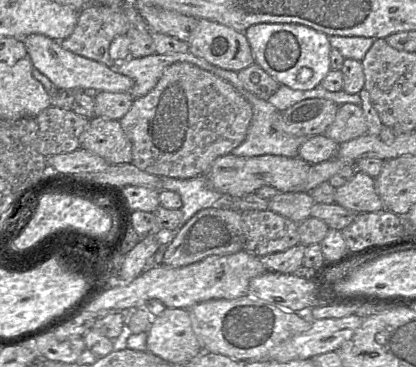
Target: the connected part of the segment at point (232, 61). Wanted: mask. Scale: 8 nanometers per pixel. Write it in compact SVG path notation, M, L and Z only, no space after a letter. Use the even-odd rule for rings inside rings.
M198 19L188 44L190 53L222 69L239 72L255 63L244 32L218 22Z

